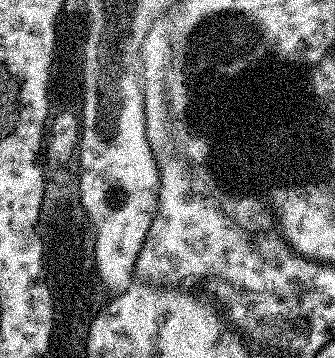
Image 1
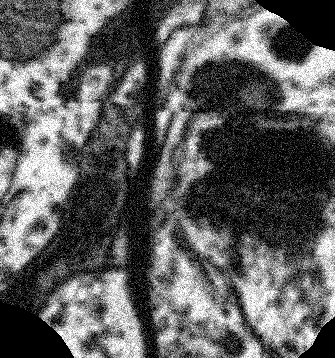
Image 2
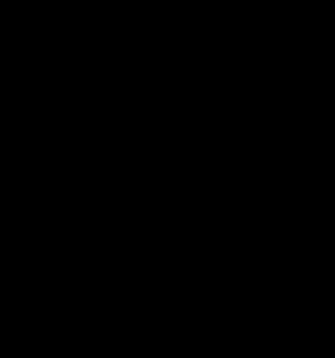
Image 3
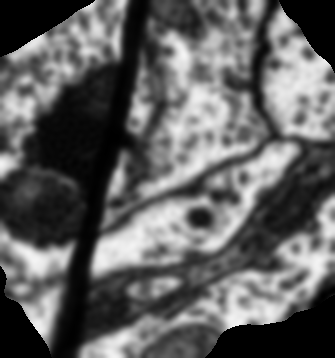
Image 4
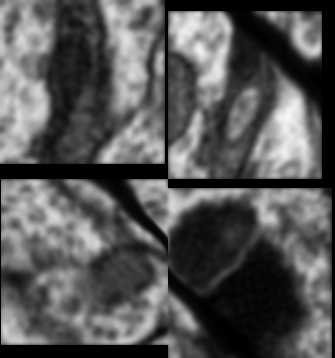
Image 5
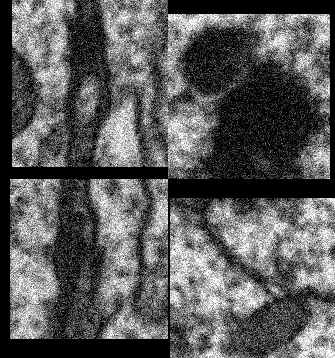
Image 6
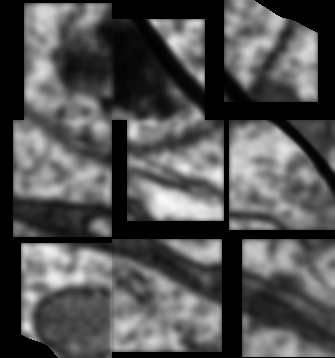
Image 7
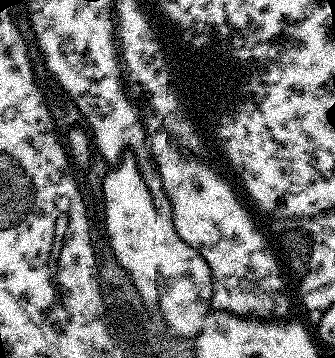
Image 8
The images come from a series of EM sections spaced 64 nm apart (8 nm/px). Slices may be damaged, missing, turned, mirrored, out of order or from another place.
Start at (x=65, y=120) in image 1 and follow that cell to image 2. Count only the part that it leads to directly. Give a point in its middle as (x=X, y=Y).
(x=96, y=80)

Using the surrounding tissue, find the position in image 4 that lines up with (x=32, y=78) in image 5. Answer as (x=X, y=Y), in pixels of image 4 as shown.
(x=321, y=228)

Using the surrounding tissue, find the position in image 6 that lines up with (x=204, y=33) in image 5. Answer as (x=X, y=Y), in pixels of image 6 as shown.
(x=35, y=29)

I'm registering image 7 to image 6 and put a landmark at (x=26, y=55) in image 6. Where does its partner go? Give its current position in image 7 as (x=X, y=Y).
(x=51, y=286)

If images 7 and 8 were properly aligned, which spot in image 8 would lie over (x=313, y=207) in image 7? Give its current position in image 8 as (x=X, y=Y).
(x=246, y=290)

